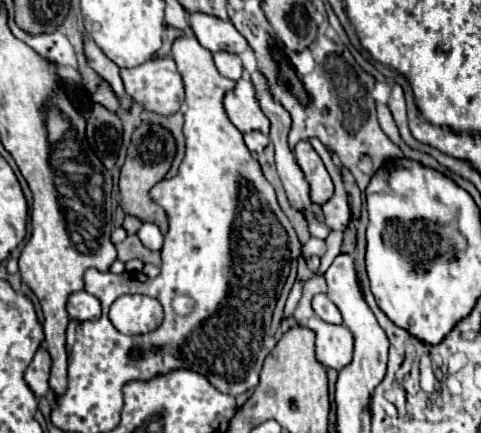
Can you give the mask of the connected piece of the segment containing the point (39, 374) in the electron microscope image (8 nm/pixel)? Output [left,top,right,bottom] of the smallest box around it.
[25,348,51,398]

